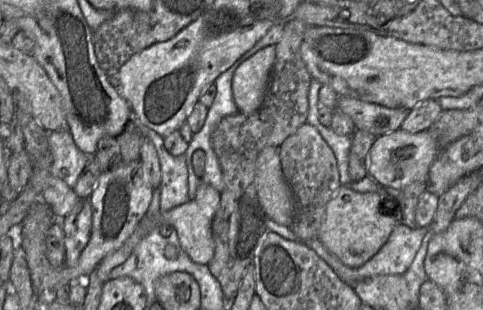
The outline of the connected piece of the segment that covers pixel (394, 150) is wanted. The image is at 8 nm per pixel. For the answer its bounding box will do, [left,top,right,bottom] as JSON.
[368,128,441,189]

